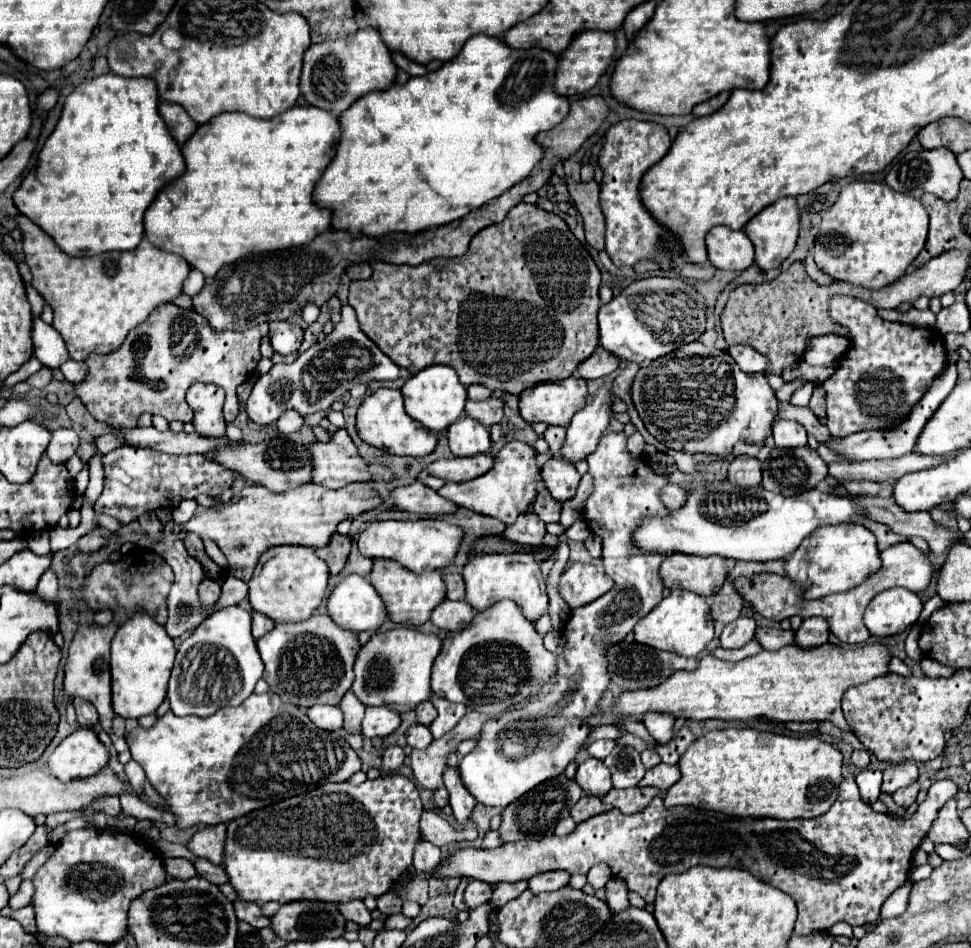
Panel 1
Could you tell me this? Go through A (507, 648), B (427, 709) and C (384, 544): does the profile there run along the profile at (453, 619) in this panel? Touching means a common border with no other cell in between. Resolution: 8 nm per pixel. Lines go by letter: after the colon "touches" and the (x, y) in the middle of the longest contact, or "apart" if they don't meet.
A: touches (464, 628)
B: apart
C: apart

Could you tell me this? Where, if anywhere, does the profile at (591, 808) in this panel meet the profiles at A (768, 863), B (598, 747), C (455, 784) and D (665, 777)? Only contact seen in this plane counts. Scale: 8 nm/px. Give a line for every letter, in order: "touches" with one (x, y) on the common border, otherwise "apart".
A: touches (594, 816)
B: apart
C: apart
D: apart

